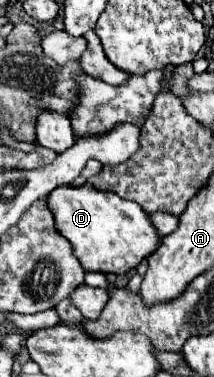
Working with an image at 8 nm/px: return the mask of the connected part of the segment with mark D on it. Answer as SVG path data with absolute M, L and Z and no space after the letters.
M90 184L78 188L60 186L52 190L48 206L54 212L56 228L70 240L74 254L86 272L126 274L138 268L142 260L148 260L158 250L162 240L160 234L156 234L150 216L144 214L136 202L122 200L112 192L96 190Z

